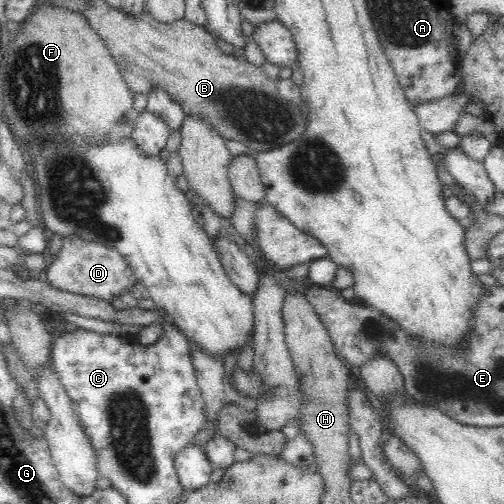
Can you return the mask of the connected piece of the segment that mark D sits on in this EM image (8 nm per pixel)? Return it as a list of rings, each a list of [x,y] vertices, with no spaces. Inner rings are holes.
[[[78,236],[62,238],[63,246],[58,254],[47,263],[48,283],[57,290],[80,294],[91,298],[110,301],[120,294],[129,292],[137,282],[132,268],[113,248],[88,242]]]

